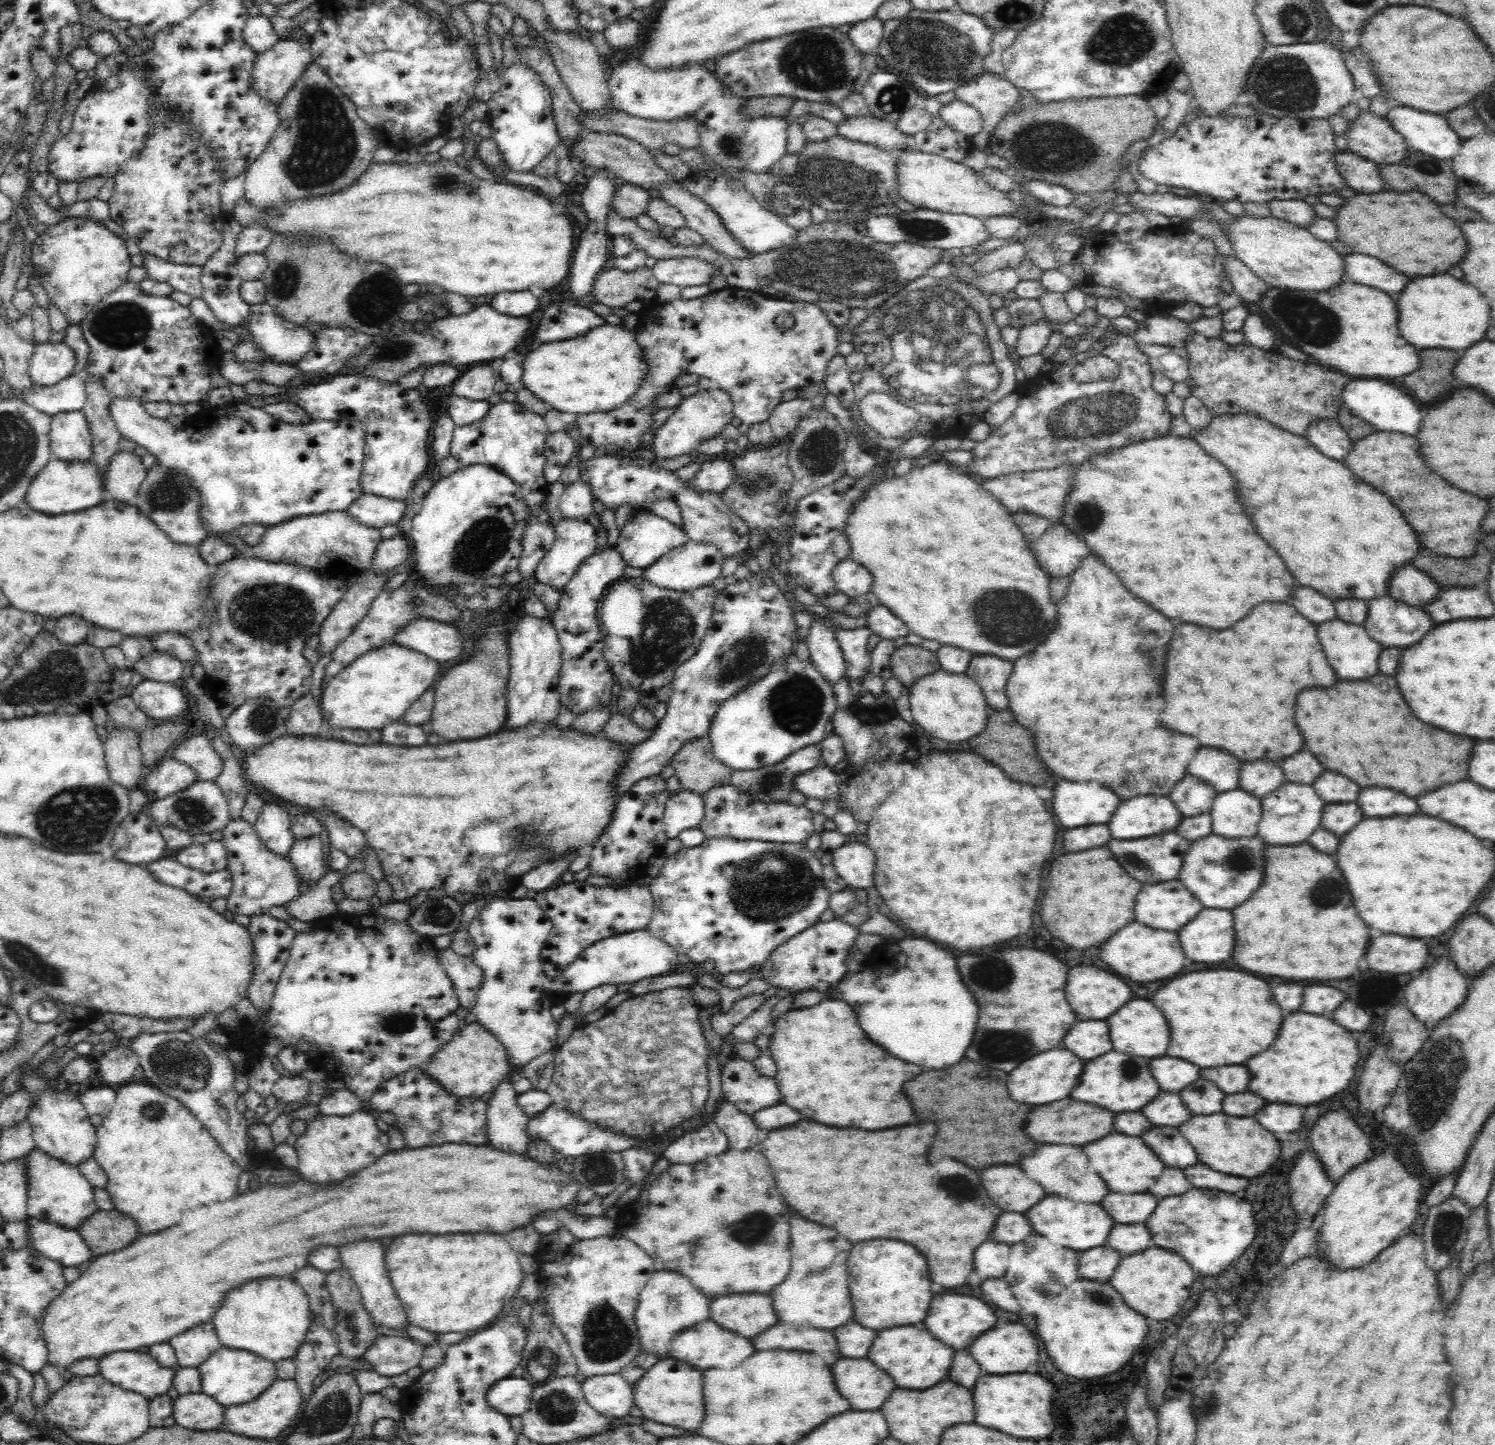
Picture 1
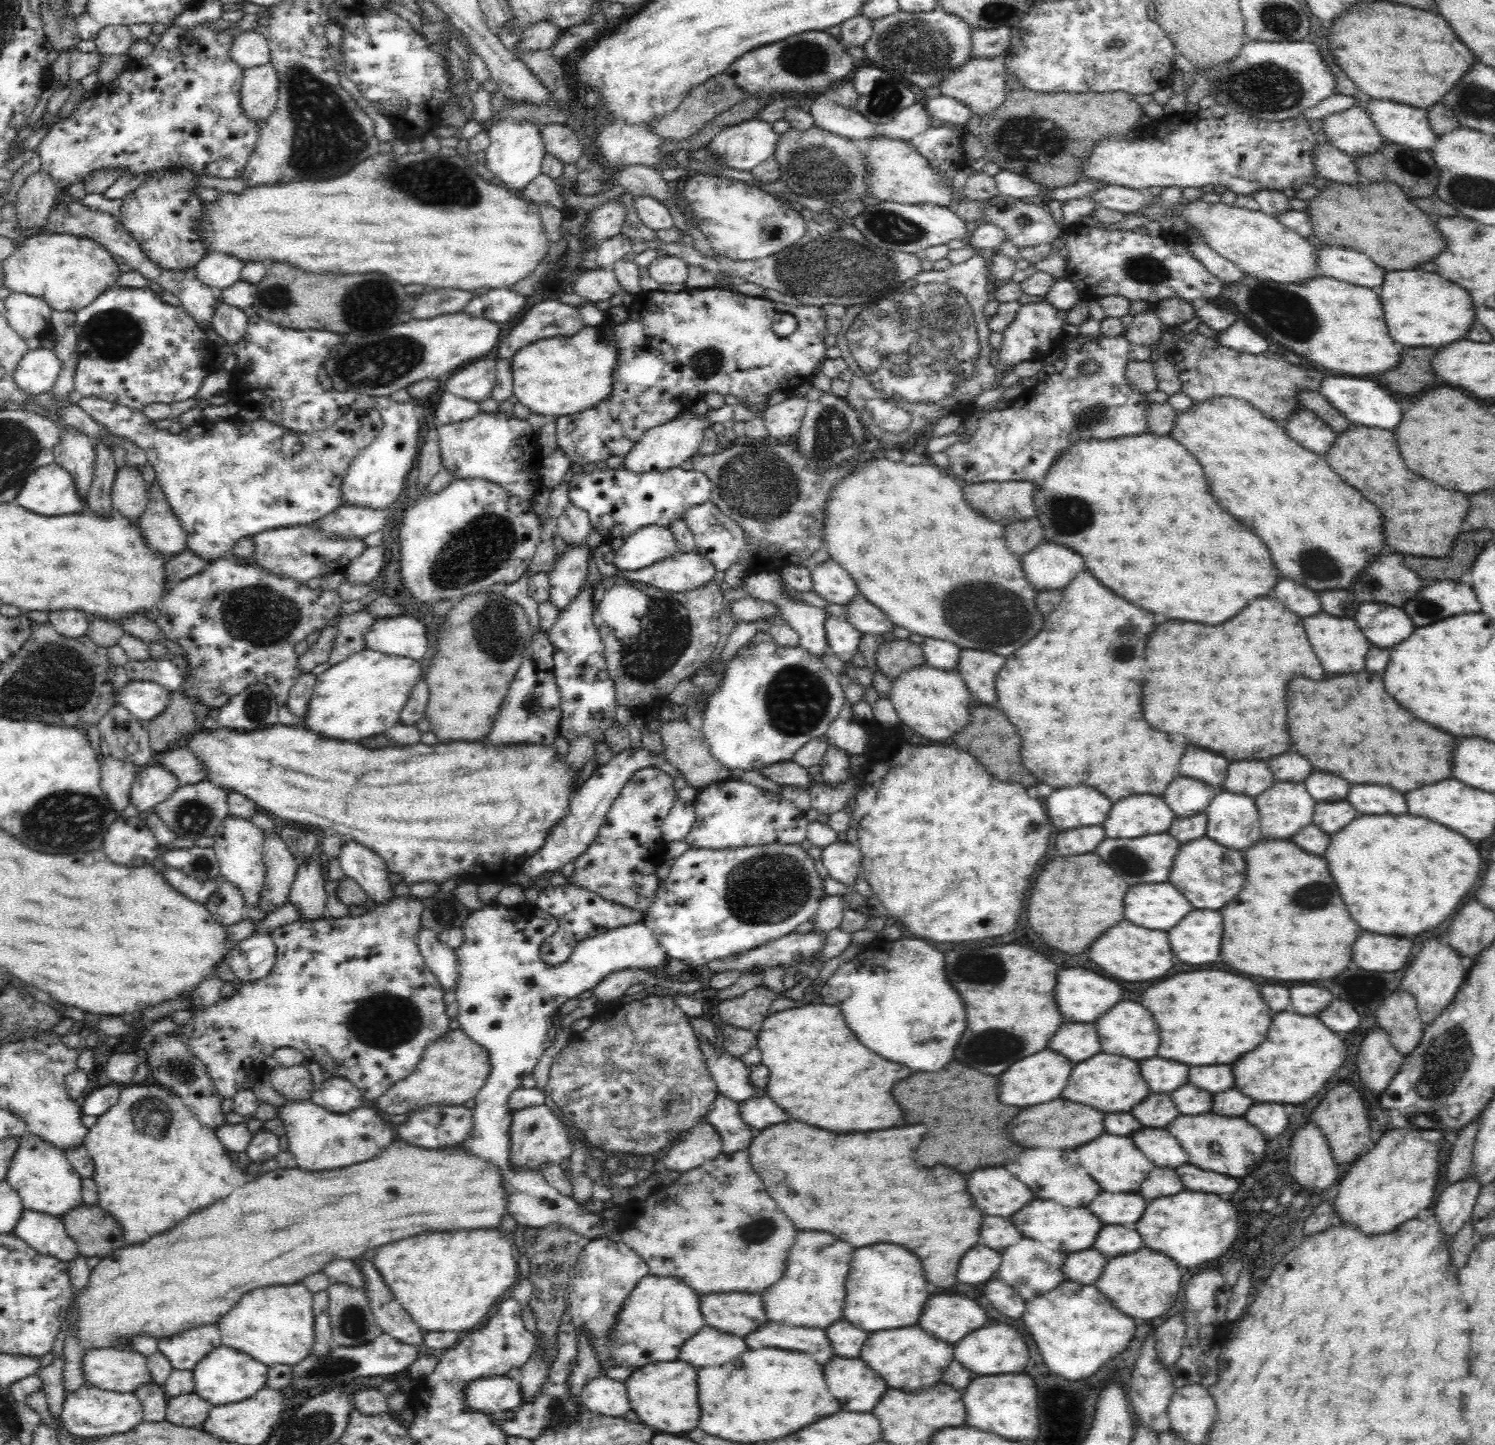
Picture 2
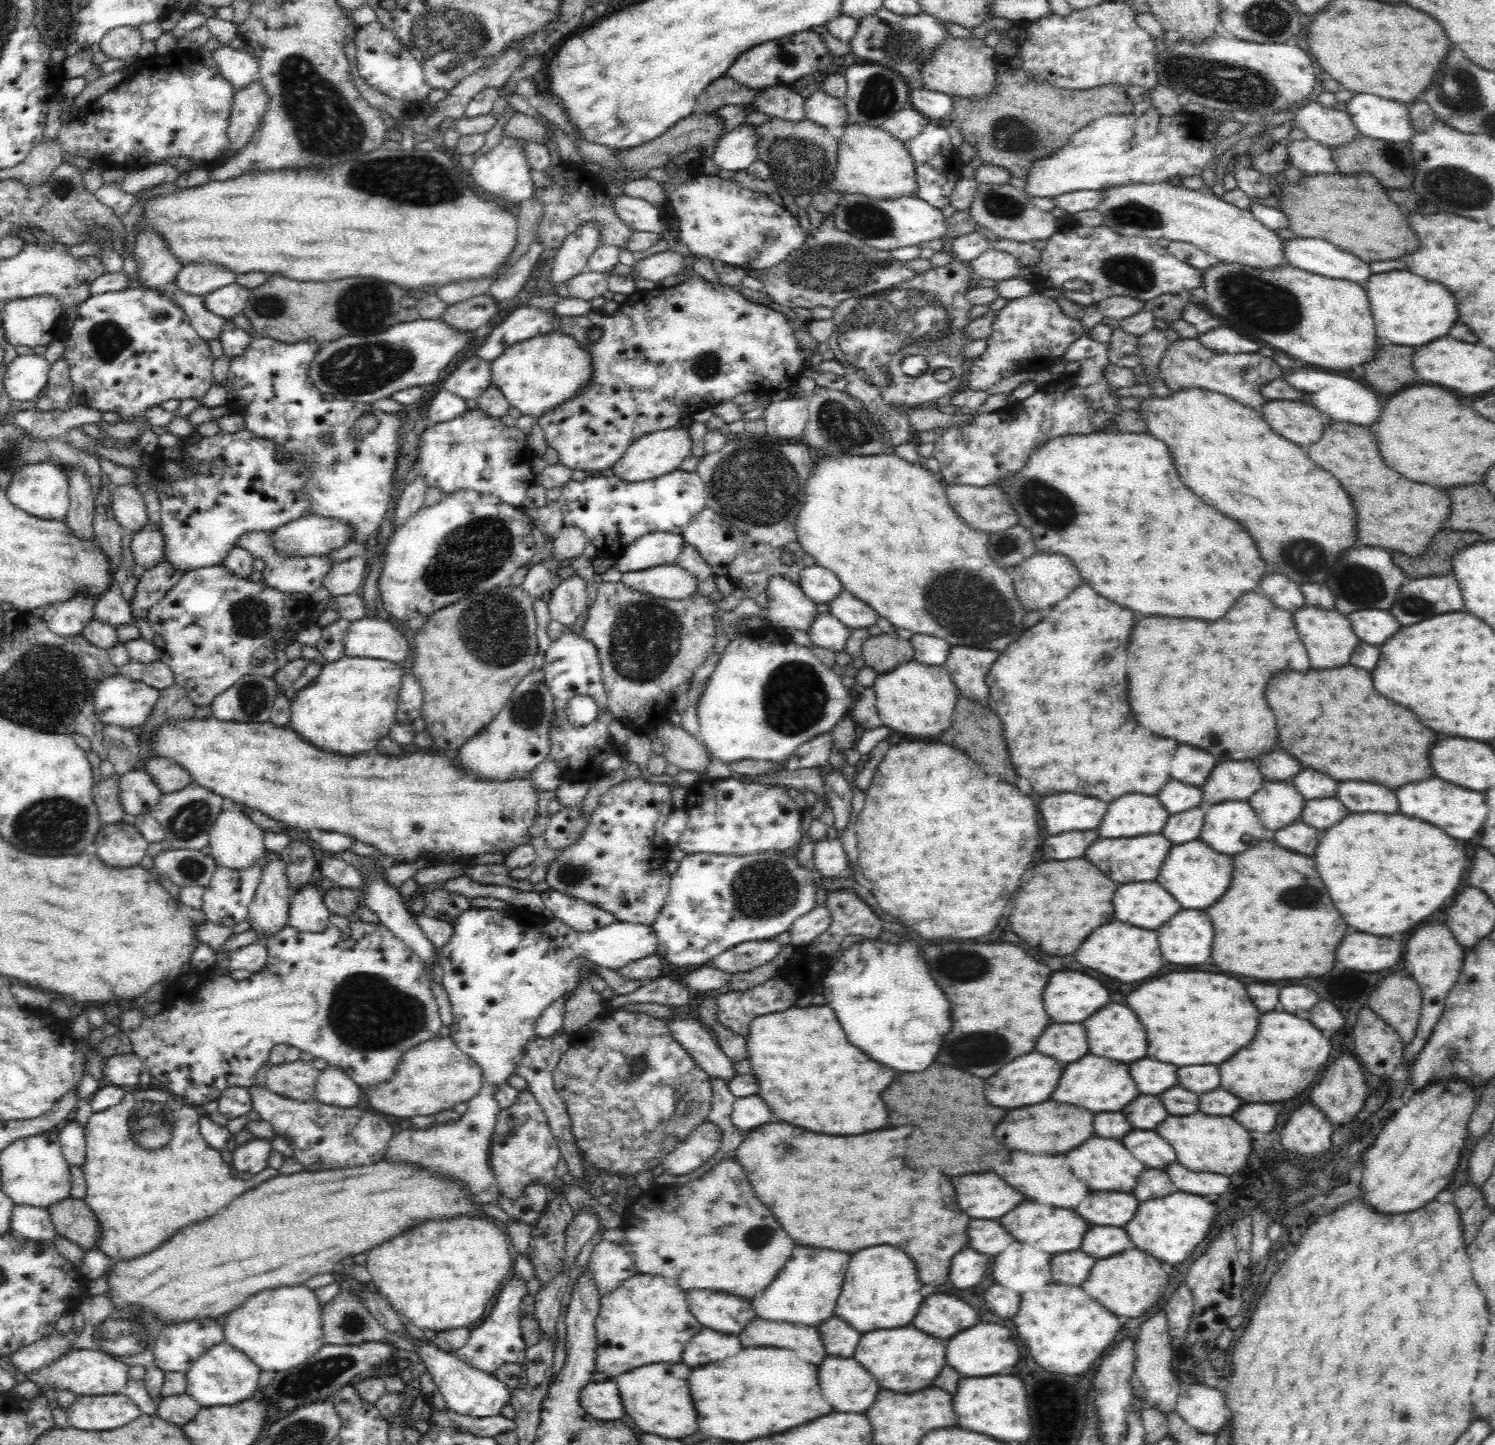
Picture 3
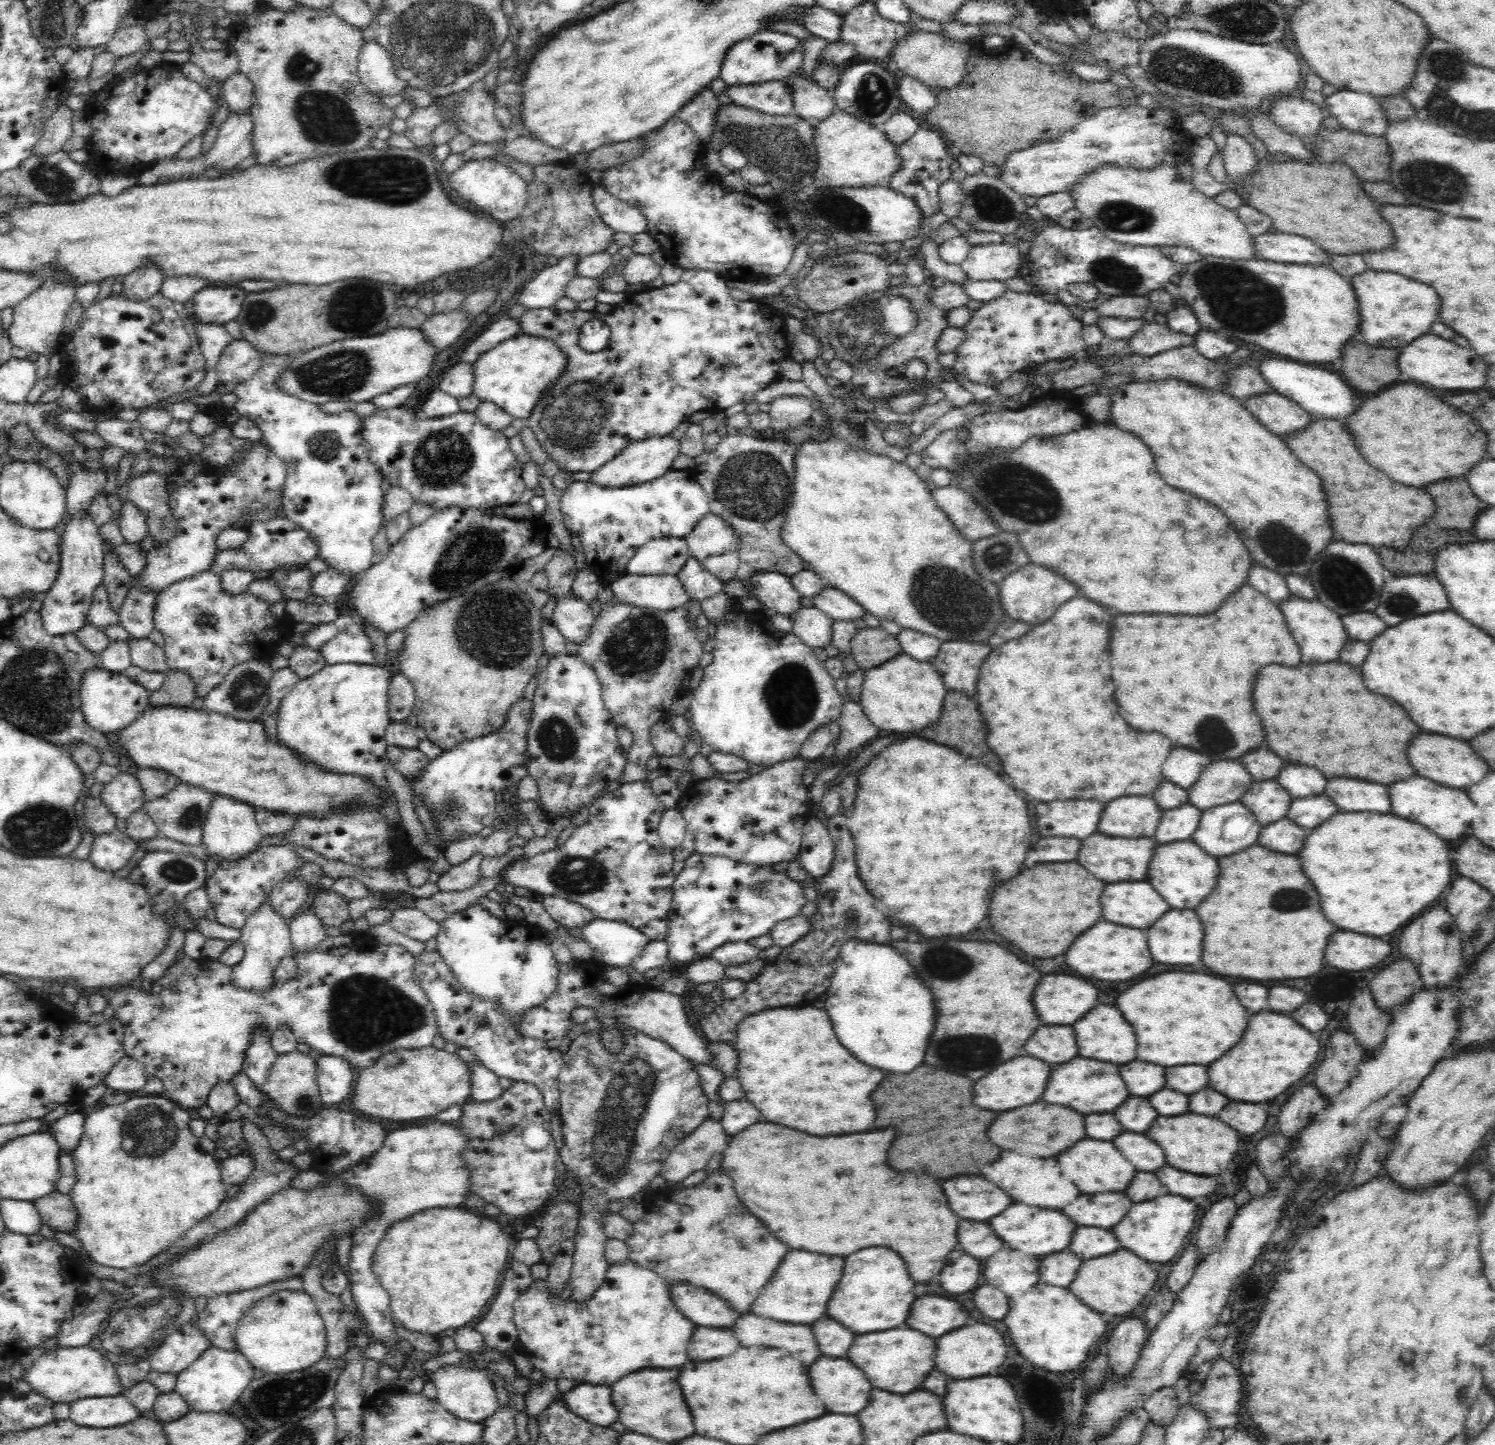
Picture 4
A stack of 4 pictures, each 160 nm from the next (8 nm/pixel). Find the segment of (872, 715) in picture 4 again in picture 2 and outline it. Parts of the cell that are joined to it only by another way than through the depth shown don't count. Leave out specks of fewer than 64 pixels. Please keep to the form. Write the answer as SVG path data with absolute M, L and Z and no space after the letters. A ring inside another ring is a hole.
M924 664L910 668L892 680L886 698L894 705L899 726L910 726L916 736L920 734L929 740L944 740L954 736L968 722L967 706L973 698L962 681L955 670L938 670Z

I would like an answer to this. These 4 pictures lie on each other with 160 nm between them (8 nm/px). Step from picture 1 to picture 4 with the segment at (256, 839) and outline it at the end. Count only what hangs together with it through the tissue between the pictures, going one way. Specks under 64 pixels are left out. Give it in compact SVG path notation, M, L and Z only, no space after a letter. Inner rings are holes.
M220 794L213 795L208 812L202 824L202 845L208 852L225 858L226 861L240 860L258 848L264 836L255 821L255 809L246 802L240 802Z

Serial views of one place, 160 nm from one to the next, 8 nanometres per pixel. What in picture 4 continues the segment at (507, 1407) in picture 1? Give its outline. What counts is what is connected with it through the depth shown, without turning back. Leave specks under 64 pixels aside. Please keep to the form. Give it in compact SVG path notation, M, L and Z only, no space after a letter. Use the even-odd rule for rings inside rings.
M446 1366L433 1373L434 1385L437 1389L437 1402L450 1414L474 1424L482 1424L485 1419L491 1418L500 1406L498 1398L488 1374L484 1371L470 1370L470 1368L455 1368Z

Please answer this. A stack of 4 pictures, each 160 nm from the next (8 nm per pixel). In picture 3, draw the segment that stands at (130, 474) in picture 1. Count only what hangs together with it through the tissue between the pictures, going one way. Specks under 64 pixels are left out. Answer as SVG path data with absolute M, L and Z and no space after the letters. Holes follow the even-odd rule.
M122 485L113 488L111 505L115 519L133 534L138 534L142 528L146 528L146 505L136 486Z

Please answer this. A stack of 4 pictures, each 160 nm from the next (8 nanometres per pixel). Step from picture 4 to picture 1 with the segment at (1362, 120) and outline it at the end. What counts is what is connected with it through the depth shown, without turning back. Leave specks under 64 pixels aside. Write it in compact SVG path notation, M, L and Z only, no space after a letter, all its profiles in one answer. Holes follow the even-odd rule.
M1393 104L1385 115L1394 131L1404 137L1410 150L1449 160L1458 152L1460 137L1450 128L1443 115Z

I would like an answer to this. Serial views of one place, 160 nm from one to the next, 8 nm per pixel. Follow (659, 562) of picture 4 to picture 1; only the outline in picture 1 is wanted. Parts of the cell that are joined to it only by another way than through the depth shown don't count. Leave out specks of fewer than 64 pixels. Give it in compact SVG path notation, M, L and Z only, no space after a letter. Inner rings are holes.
M630 511L627 522L620 531L616 551L622 557L624 566L647 569L652 566L660 557L663 557L673 548L680 547L688 541L687 534L681 528L660 518L650 511Z

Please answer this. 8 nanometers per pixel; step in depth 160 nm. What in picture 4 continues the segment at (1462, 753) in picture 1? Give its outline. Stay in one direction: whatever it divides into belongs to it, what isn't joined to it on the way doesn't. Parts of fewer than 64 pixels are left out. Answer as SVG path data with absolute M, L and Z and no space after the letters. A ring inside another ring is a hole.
M1336 660L1316 666L1298 664L1294 668L1268 664L1256 676L1252 698L1254 710L1260 716L1266 732L1268 748L1286 764L1294 762L1318 768L1326 778L1364 778L1380 784L1392 784L1396 780L1414 776L1414 770L1406 760L1406 746L1420 732L1420 728L1392 698L1366 690L1358 666Z

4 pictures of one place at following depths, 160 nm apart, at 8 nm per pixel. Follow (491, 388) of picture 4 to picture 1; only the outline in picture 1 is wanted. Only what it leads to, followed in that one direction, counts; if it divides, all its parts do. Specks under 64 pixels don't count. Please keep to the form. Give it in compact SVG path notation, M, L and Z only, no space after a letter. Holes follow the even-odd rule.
M600 324L588 330L586 336L564 342L550 342L538 346L534 352L524 355L520 385L530 390L537 399L548 403L552 410L578 415L607 412L620 407L638 390L642 378L646 376L646 361L642 359L642 349L636 344L634 333L623 329L622 325Z

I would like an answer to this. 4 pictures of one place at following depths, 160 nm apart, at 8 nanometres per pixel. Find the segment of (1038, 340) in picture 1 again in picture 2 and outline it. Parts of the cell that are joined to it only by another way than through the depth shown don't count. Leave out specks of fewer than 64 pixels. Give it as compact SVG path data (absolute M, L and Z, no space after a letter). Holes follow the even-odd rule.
M1046 300L1020 305L1018 312L1016 312L1016 318L1002 330L1000 349L993 354L998 357L999 367L1006 371L1008 366L1012 368L1021 362L1046 359L1052 350L1054 352L1057 349L1062 350L1066 336L1064 326L1067 324L1066 310L1055 308Z

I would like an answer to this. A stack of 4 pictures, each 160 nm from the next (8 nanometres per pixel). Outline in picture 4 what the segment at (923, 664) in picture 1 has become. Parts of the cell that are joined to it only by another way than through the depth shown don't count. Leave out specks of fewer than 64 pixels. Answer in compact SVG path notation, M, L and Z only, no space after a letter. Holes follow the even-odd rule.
M866 627L857 630L850 638L850 653L860 669L868 670L888 662L890 658L902 653L902 647L895 635L883 628Z

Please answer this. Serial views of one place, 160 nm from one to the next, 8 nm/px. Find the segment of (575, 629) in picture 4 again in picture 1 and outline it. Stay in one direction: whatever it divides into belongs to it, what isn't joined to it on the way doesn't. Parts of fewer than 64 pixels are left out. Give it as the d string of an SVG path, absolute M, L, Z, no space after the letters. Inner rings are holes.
M561 519L555 528L554 545L544 554L544 558L538 562L534 570L537 582L562 592L578 570L578 567L595 553L596 539L597 531L588 521Z

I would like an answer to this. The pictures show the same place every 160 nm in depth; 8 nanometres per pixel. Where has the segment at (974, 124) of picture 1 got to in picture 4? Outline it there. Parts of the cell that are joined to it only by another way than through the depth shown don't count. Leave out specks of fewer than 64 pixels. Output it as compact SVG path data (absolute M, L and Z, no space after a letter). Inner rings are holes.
M904 75L896 78L896 84L903 107L914 110L916 114L924 114L934 108L936 98L930 88L920 80Z

